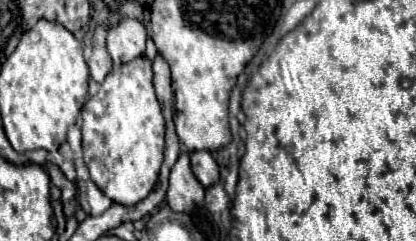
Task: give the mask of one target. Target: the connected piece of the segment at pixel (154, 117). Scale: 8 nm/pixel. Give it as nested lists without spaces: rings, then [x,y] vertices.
[[[145,56],[115,66],[81,112],[83,160],[91,180],[105,196],[125,206],[133,206],[149,196],[163,164],[165,118],[151,80],[151,60]]]

